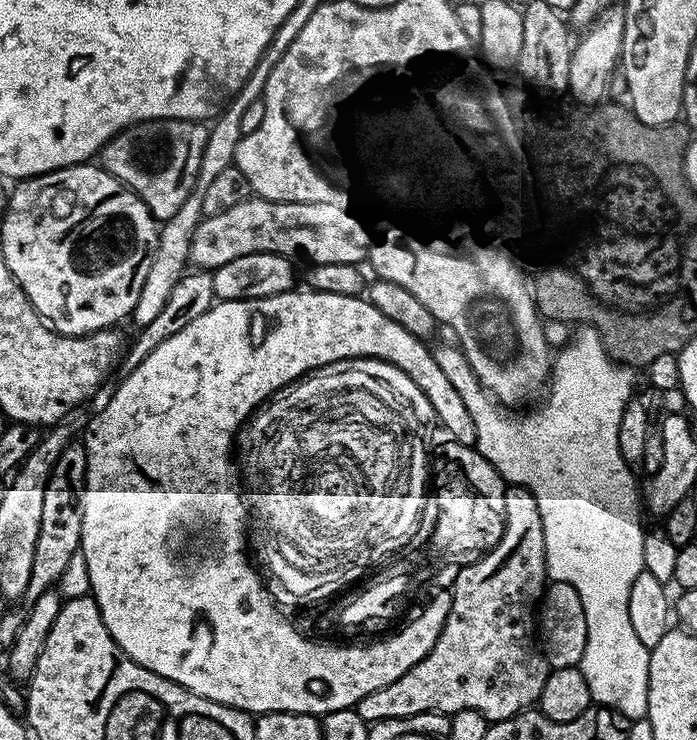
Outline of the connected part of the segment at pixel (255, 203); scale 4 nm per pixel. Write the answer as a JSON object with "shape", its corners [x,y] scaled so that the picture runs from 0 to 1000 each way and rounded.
{"shape":[[[357,268],[341,273],[341,278],[330,278],[330,284],[324,284],[319,289],[307,289],[306,292],[294,292],[288,297],[284,311],[275,323],[275,345],[274,355],[287,365],[308,365],[313,359],[319,359],[324,354],[333,353],[334,349],[347,349],[353,343],[364,343],[366,341],[396,341],[400,346],[412,346],[423,349],[426,353],[442,351],[443,358],[449,357],[508,357],[512,359],[521,358],[529,350],[531,336],[537,328],[535,315],[528,315],[528,308],[515,297],[509,285],[486,281],[485,278],[473,278],[462,273],[451,273],[449,276],[399,276],[387,270],[374,270],[372,268]]]}

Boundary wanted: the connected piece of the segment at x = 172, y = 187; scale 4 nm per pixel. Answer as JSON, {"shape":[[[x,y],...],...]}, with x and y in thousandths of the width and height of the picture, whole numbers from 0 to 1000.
{"shape":[[[209,162],[176,173],[141,207],[146,226],[169,241],[218,285],[225,300],[250,295],[284,241],[298,173],[280,162]]]}

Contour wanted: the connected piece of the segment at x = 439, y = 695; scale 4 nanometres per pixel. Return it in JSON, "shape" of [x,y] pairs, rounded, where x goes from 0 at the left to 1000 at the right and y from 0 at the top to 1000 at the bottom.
{"shape":[[[739,657],[725,664],[726,705],[723,720],[704,743],[679,755],[679,762],[661,766],[654,776],[648,796],[646,830],[623,868],[623,873],[577,916],[560,922],[560,927],[525,938],[509,954],[511,964],[522,973],[557,973],[588,970],[607,962],[636,962],[647,965],[657,959],[684,957],[702,976],[730,973],[746,962],[759,961],[773,947],[778,927],[789,907],[775,880],[772,869],[772,832],[766,823],[783,793],[783,764],[780,759],[780,718],[778,695],[766,668]]]}

